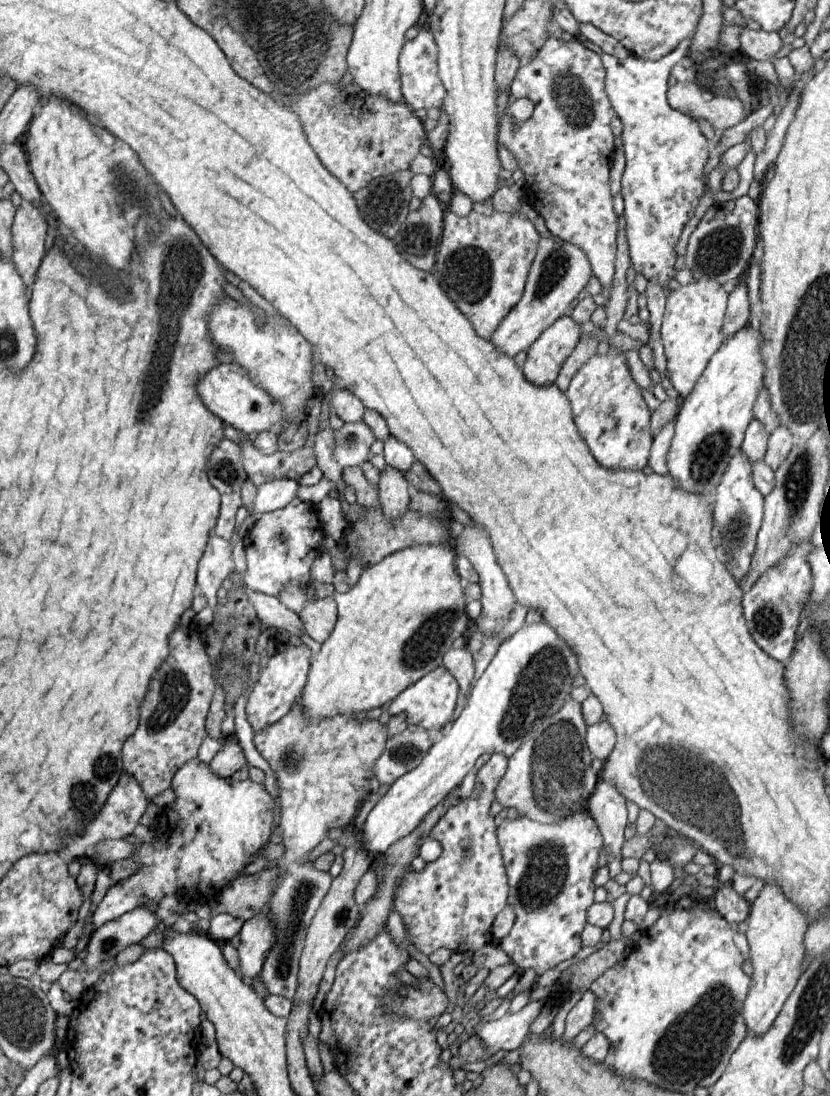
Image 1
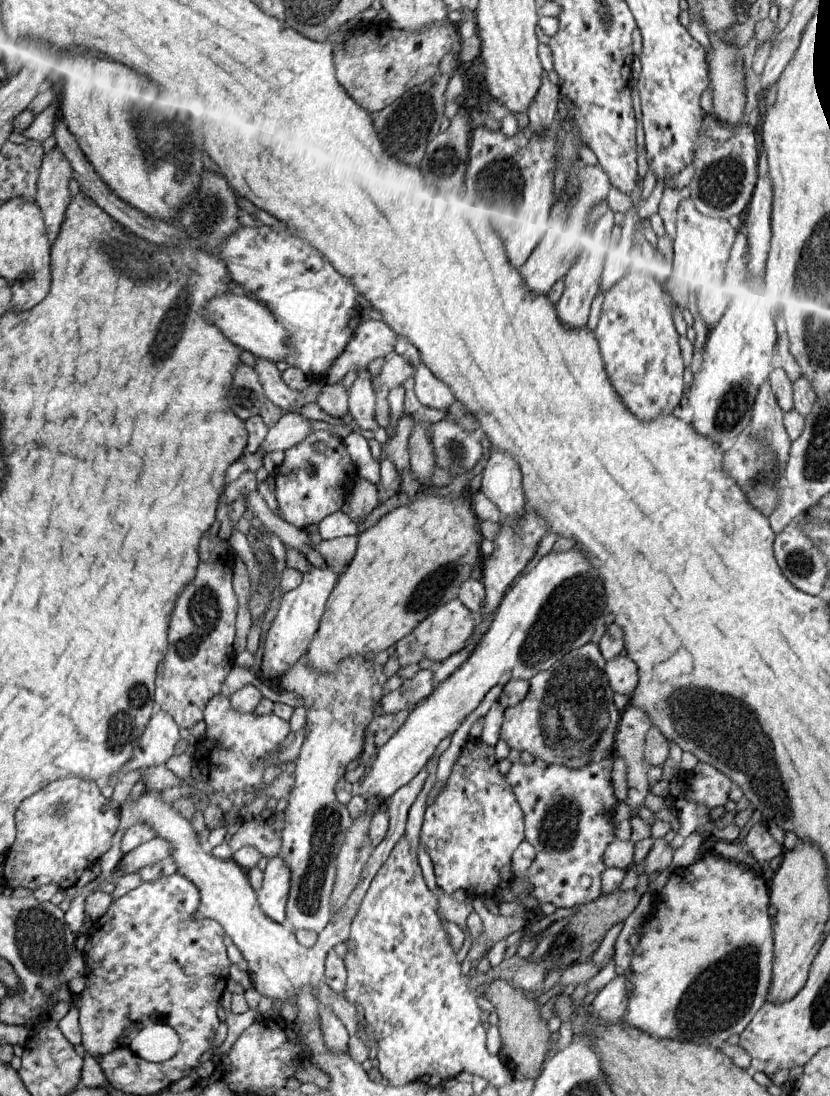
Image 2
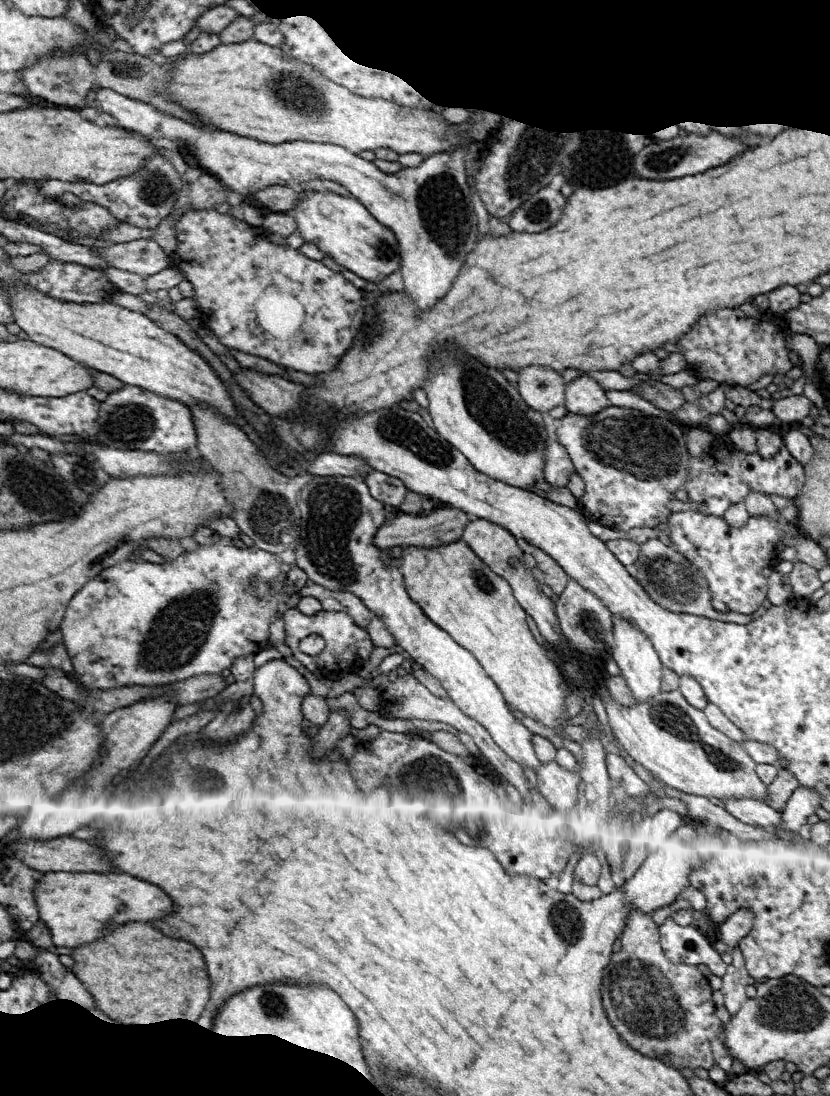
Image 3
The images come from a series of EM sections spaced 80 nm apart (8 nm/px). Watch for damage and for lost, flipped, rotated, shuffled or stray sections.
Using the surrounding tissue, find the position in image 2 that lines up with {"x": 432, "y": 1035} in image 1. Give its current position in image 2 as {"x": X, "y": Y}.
{"x": 452, "y": 976}

